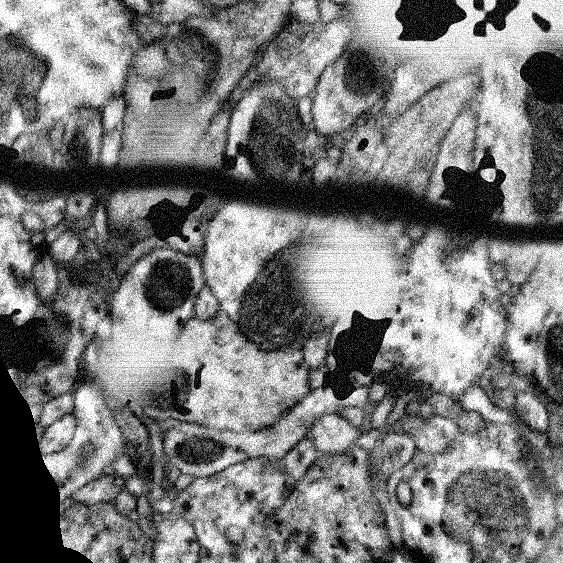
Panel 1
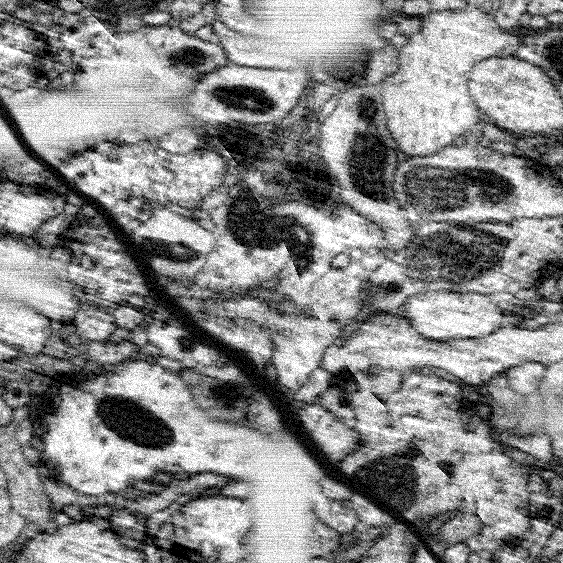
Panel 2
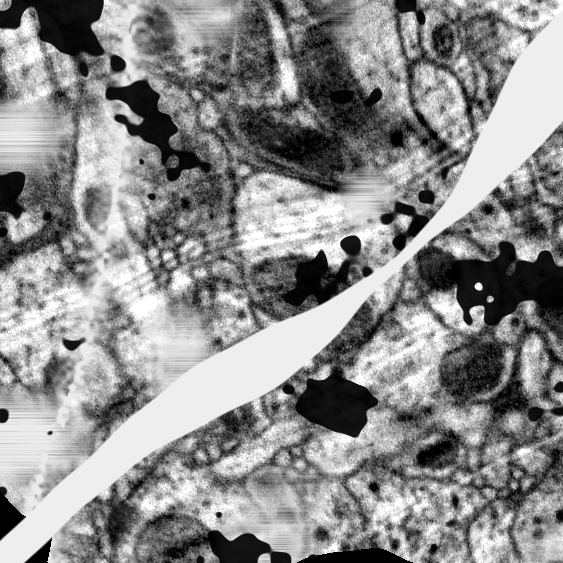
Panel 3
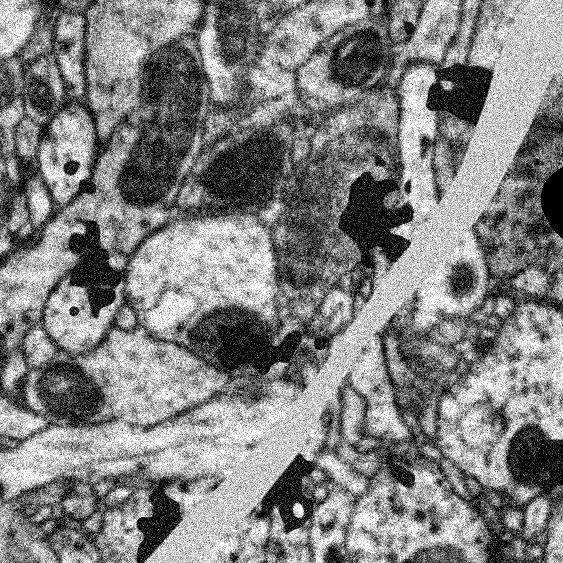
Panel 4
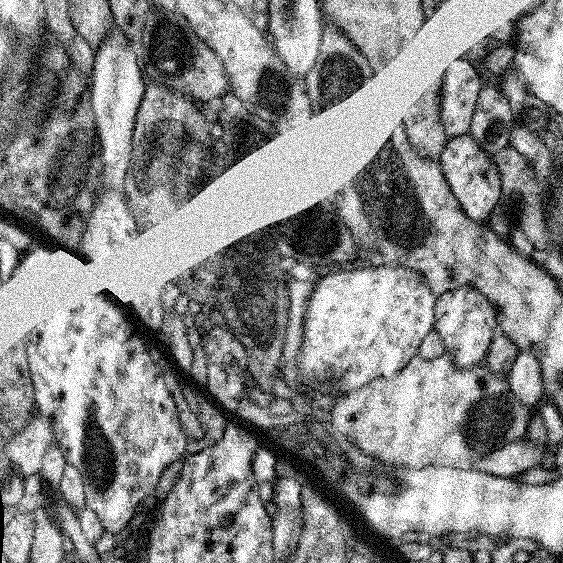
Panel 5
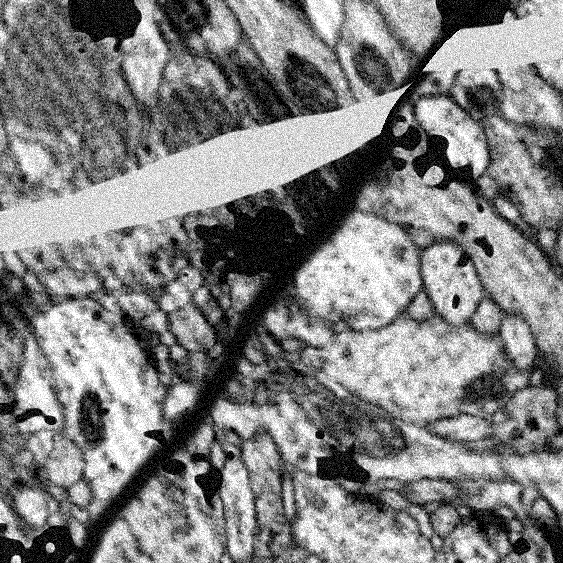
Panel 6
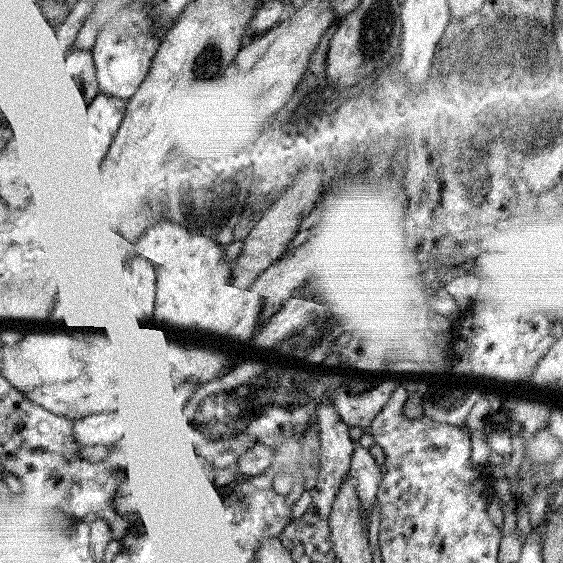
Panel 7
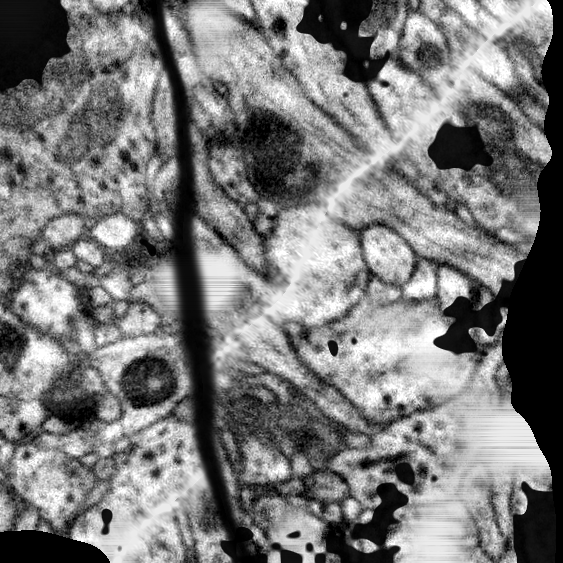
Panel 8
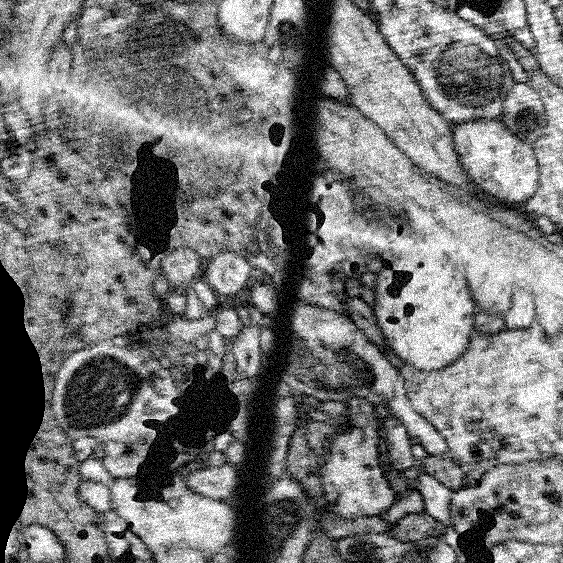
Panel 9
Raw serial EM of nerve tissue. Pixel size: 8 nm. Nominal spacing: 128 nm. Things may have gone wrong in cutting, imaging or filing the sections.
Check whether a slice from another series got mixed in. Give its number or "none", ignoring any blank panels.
2

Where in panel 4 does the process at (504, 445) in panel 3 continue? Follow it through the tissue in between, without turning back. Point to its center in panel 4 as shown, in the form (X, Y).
(82, 501)

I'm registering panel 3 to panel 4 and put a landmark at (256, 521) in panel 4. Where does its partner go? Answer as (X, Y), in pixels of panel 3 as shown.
(358, 493)

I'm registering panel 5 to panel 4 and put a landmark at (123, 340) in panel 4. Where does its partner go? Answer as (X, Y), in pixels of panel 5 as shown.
(423, 376)

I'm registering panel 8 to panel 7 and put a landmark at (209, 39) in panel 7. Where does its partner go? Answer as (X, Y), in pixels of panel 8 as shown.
(278, 11)

